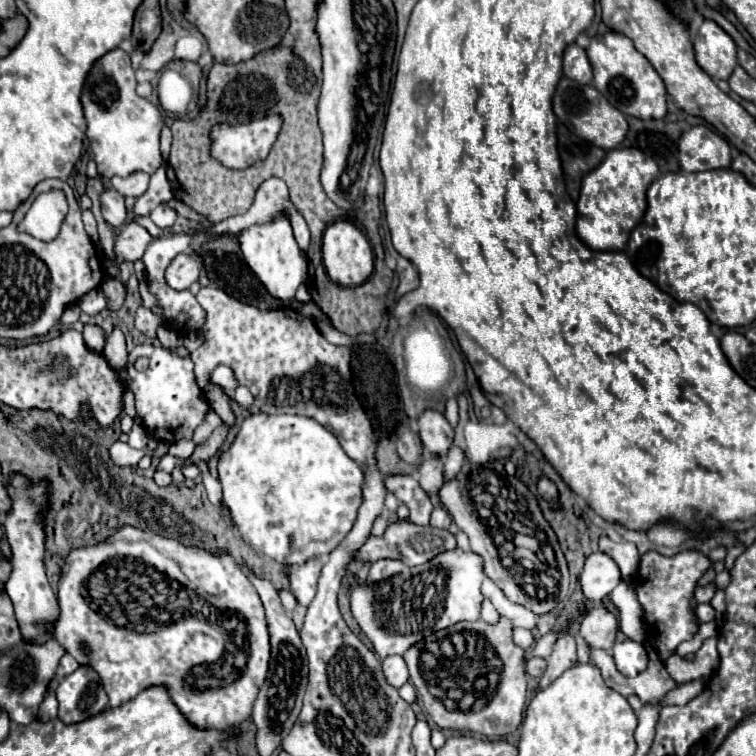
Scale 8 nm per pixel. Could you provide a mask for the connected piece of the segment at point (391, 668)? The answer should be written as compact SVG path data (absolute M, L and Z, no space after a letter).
M388 656L388 658L384 658L382 670L384 670L386 680L394 688L400 688L404 682L408 682L408 666L406 666L402 656Z

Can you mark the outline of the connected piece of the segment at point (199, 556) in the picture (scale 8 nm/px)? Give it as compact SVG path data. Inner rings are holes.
M120 528L102 544L70 552L60 574L58 602L60 620L52 630L54 638L80 664L94 666L104 682L112 708L132 700L144 688L160 684L168 688L174 704L198 728L220 730L236 726L250 716L254 696L268 672L270 642L262 602L232 556L212 556L206 550L182 546L154 532ZM170 560L174 560L178 568L170 568ZM204 596L215 599L215 608L214 600L210 604Z

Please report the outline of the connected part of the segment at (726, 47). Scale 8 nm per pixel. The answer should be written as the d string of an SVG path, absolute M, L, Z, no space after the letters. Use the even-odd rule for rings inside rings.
M704 20L694 38L698 66L714 80L728 80L736 68L734 40L712 20Z

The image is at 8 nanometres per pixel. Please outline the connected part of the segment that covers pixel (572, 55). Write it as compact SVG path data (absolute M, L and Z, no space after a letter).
M576 44L566 46L562 66L564 76L568 76L570 80L576 80L578 84L592 84L592 66L588 62L586 52L580 46Z

